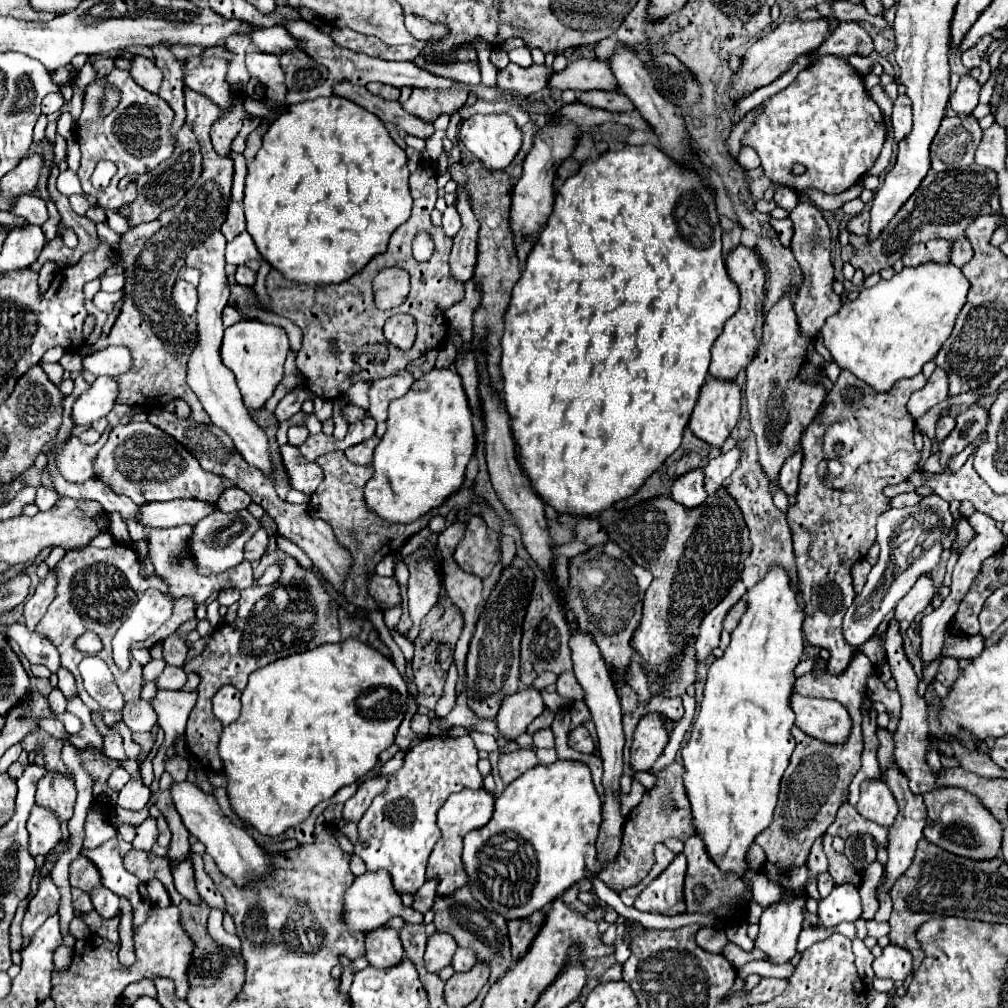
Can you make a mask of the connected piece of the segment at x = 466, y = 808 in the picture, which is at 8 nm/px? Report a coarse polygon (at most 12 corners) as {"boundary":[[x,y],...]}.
{"boundary":[[463,790],[437,814],[427,878],[437,894],[465,886],[463,836],[485,826],[495,798],[489,790]]}

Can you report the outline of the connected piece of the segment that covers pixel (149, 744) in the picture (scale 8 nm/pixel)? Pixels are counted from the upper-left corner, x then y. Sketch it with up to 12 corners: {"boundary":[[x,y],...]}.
{"boundary":[[151,732],[133,734],[133,740],[143,748],[139,760],[145,760],[157,736]]}

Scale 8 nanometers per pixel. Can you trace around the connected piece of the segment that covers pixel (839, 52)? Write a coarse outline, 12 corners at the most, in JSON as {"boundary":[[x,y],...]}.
{"boundary":[[841,22],[817,50],[849,58],[873,52],[871,36],[859,24]]}

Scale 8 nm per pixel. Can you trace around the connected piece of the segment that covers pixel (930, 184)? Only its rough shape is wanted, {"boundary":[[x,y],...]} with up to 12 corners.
{"boundary":[[929,172],[875,242],[851,234],[865,276],[943,238],[961,268],[965,230],[997,214],[997,172]]}

